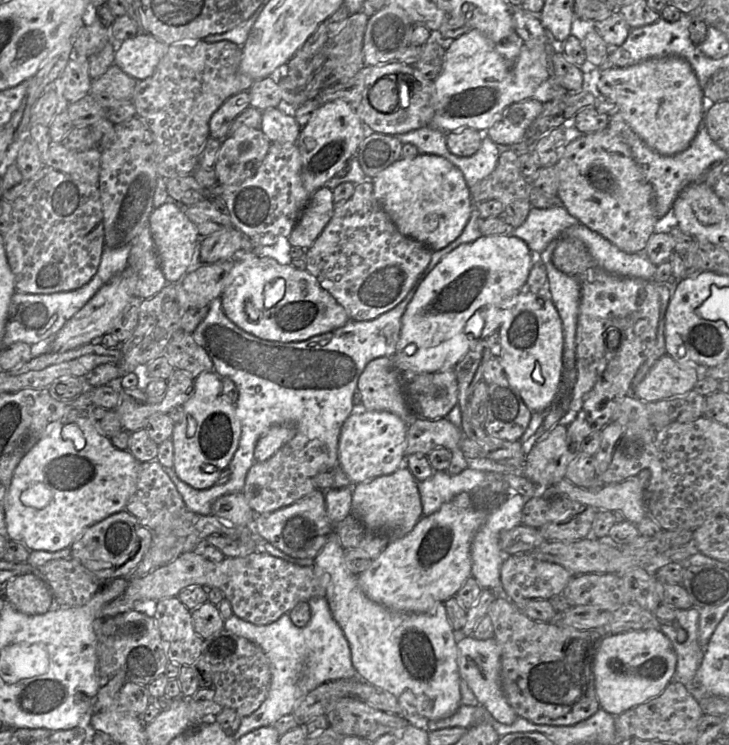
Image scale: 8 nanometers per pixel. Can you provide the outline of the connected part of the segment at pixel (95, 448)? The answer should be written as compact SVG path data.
M89 416L76 418L64 418L49 426L42 438L23 456L14 470L8 493L5 499L5 535L8 539L21 542L31 550L41 550L56 552L71 545L83 534L90 526L102 521L108 516L125 510L126 504L135 492L138 477L138 462L129 450L120 450L114 447L110 438L98 432Z

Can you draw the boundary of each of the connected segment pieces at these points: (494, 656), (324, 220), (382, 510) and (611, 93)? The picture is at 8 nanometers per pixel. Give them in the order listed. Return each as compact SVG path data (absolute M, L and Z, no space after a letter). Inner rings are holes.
M467 636L457 642L457 663L461 679L472 690L479 703L484 706L495 720L510 725L519 717L509 704L501 685L500 647L496 639L478 640Z
M324 186L315 191L288 236L291 246L310 248L333 217L333 190Z
M405 464L393 474L352 486L352 515L371 531L403 535L423 517L418 481Z
M678 56L652 58L600 72L593 89L616 104L624 121L652 150L665 156L683 152L703 124L707 101L690 63Z

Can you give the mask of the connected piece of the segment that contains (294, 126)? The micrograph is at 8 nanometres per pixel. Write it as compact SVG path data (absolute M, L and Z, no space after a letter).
M278 107L262 111L260 130L271 143L295 144L302 127L297 123L290 110Z

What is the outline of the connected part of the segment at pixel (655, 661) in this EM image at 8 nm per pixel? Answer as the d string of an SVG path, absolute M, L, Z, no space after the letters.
M660 629L605 635L592 666L600 708L615 717L659 696L672 682L676 665L674 647Z

